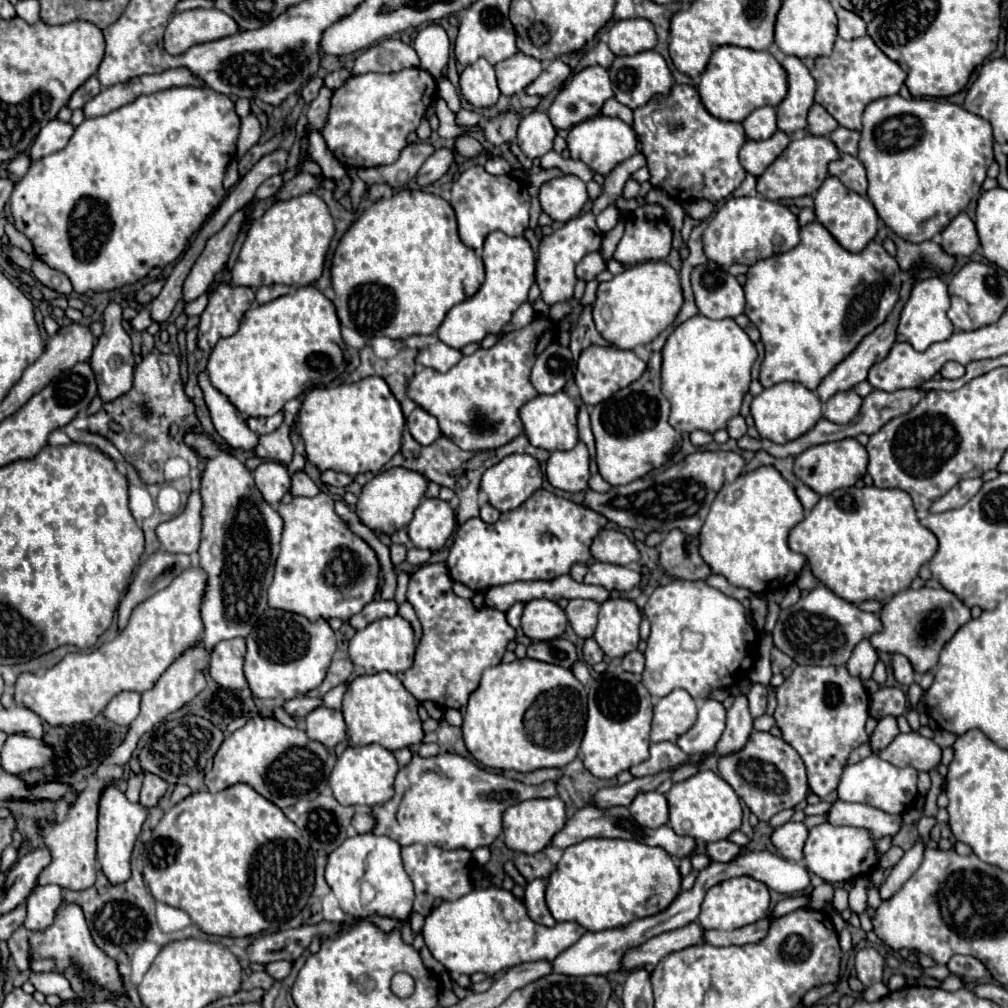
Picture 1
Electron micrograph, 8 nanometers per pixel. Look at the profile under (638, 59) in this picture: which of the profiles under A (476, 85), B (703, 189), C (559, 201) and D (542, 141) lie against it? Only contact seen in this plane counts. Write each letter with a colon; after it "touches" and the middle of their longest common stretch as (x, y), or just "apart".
A: apart
B: touches (655, 96)
C: apart
D: apart

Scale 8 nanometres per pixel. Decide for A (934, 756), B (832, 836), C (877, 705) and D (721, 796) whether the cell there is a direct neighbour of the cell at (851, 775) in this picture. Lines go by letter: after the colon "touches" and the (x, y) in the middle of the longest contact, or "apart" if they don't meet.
A: touches (897, 765)
B: apart
C: apart
D: apart

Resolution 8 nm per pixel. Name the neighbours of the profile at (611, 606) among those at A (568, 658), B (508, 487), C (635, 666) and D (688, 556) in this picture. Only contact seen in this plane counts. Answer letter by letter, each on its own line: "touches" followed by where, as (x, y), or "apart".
A: apart
B: apart
C: touches (628, 653)
D: apart

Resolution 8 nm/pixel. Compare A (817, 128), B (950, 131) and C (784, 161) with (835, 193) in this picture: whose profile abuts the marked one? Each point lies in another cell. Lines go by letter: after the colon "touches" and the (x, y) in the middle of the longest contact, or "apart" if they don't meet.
A: apart
B: touches (875, 208)
C: touches (819, 186)

